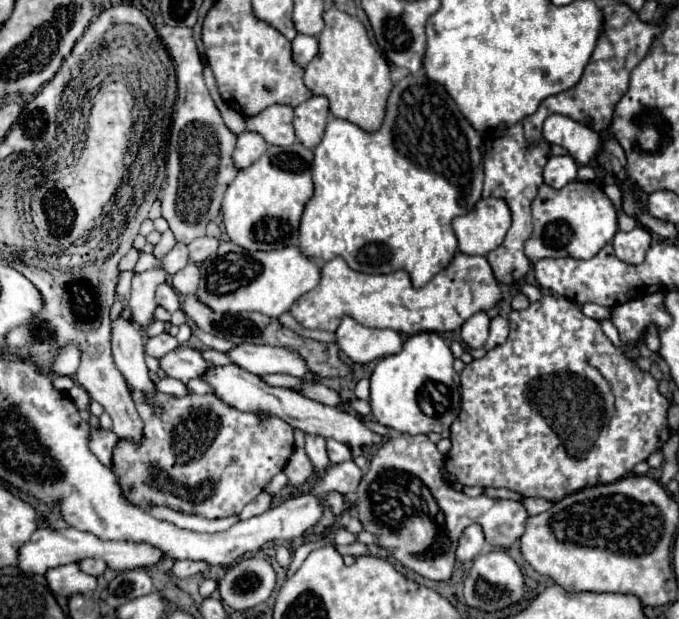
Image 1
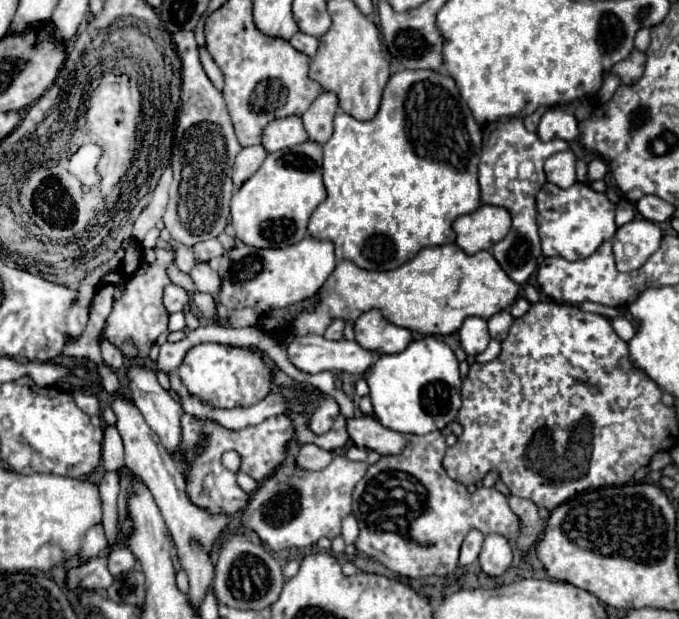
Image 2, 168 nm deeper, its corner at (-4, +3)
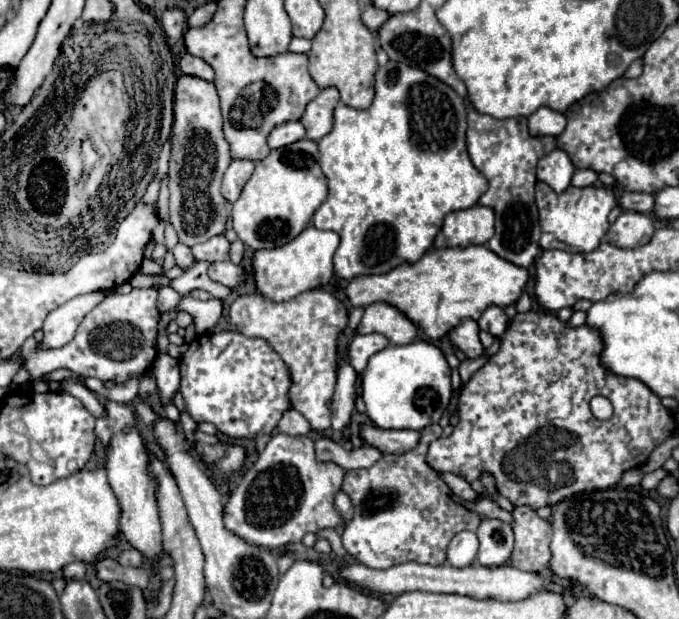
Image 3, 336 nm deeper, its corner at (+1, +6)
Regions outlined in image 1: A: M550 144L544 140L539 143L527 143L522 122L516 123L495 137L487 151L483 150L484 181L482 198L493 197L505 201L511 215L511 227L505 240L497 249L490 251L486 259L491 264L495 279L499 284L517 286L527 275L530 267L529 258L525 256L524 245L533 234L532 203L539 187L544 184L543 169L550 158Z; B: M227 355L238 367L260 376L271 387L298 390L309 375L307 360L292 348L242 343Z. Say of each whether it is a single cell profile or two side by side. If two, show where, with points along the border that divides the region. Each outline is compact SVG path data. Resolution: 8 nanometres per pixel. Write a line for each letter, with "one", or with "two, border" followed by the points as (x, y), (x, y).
A: one
B: two, border (260, 376), (267, 373), (283, 373), (290, 374), (301, 380)

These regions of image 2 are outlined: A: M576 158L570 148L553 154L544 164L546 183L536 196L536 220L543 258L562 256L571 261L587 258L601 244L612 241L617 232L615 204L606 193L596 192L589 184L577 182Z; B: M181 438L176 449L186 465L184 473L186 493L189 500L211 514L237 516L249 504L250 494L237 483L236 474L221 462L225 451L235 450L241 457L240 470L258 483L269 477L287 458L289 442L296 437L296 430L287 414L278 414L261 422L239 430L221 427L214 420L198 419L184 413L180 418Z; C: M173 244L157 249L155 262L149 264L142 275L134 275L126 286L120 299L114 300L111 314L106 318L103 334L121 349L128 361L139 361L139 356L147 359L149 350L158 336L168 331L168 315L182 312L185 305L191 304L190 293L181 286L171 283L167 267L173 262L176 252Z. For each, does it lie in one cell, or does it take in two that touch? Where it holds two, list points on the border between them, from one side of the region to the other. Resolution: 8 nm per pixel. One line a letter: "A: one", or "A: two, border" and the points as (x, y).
A: two, border (576, 182), (566, 188), (558, 187), (554, 183), (546, 183)
B: one
C: two, border (170, 282), (163, 289), (161, 297), (162, 304), (168, 314)

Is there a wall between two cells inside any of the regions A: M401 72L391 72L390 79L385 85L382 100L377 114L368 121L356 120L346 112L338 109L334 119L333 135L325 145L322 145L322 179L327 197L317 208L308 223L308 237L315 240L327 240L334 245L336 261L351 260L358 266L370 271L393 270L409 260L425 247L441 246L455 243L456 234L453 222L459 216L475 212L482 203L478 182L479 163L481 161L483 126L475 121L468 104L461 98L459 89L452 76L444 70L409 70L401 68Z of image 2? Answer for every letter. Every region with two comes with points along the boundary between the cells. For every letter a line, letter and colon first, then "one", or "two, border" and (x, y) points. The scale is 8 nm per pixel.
A: one

